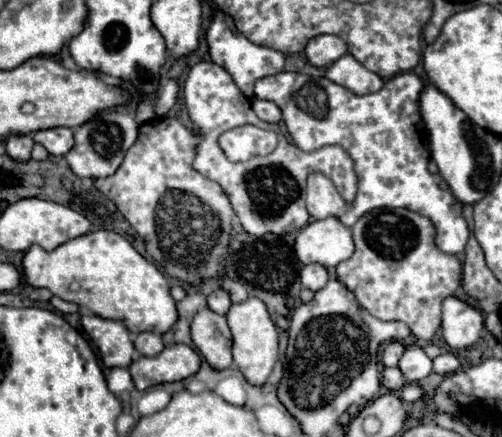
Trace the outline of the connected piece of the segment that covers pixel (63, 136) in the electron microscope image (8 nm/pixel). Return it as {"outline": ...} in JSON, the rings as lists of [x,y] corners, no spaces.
{"outline":[[[70,128],[38,130],[32,134],[34,142],[42,144],[52,156],[64,156],[74,146],[74,132]]]}

